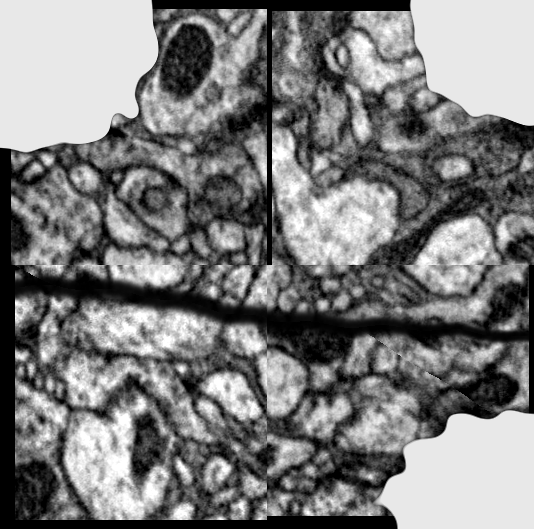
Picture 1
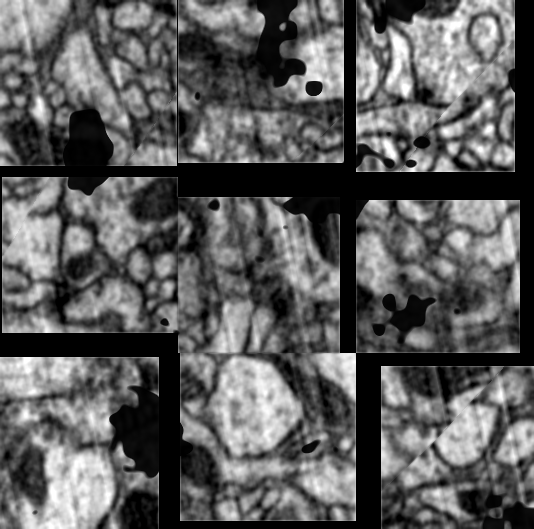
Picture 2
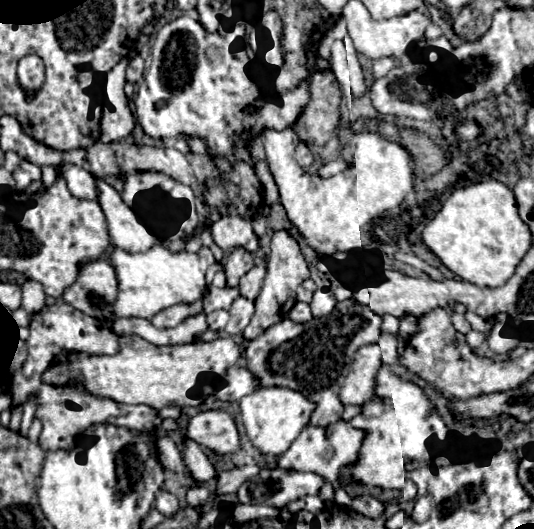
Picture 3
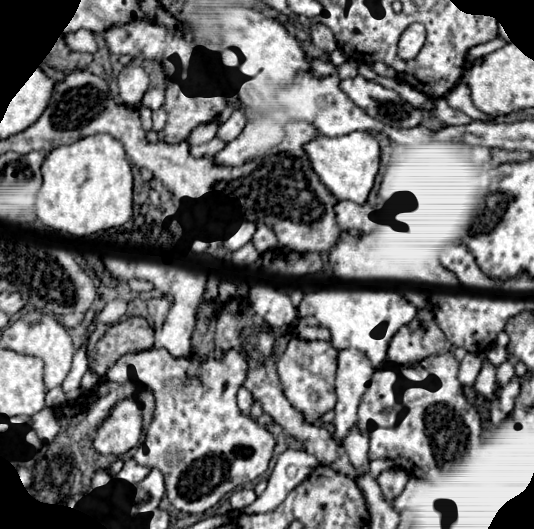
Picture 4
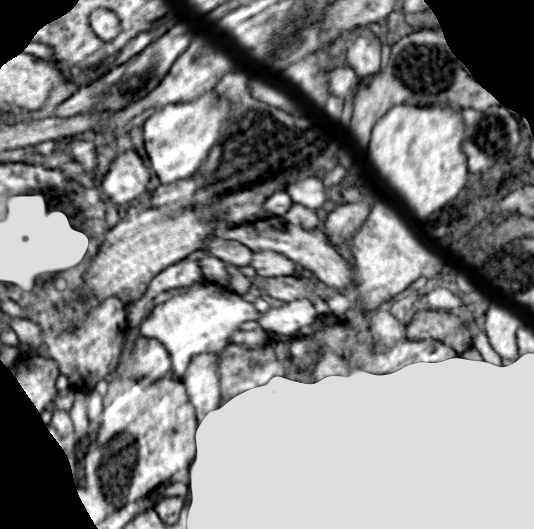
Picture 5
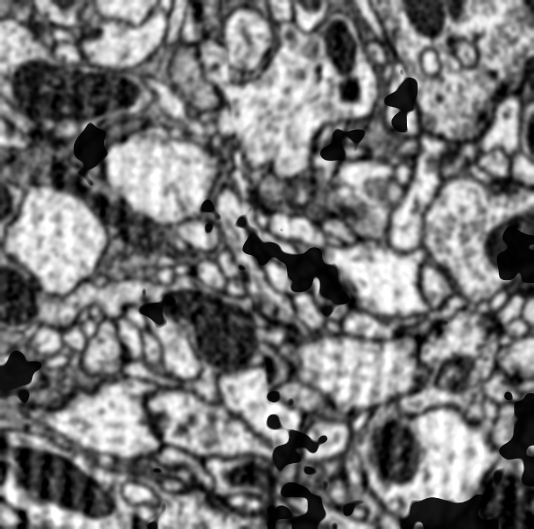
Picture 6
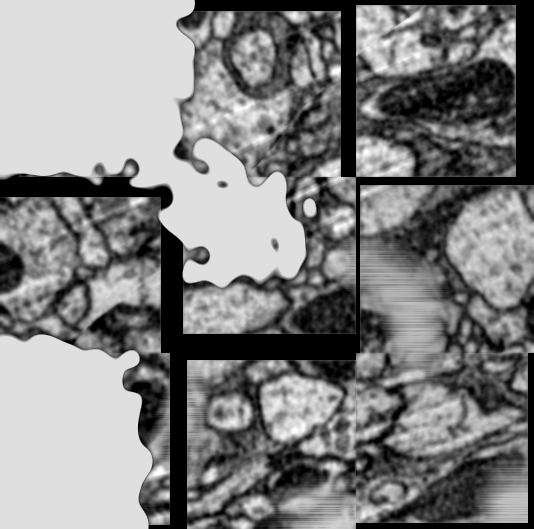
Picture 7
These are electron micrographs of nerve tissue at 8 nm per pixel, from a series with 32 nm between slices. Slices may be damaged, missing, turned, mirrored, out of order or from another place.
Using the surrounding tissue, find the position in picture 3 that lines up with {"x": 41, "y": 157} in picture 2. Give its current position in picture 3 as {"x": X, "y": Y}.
{"x": 324, "y": 349}

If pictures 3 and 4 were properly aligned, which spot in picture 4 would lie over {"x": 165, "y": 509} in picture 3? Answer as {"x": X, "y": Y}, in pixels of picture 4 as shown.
{"x": 488, "y": 154}

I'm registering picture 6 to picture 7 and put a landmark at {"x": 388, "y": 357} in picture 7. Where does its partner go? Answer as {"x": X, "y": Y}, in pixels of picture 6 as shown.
{"x": 159, "y": 351}

